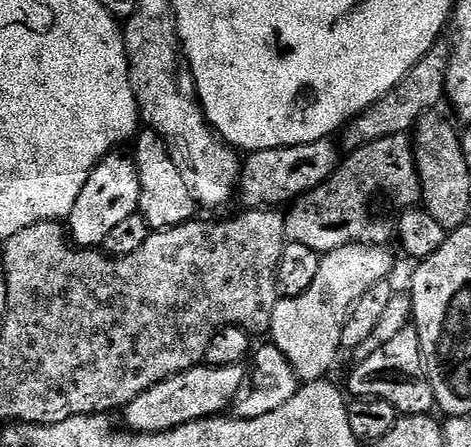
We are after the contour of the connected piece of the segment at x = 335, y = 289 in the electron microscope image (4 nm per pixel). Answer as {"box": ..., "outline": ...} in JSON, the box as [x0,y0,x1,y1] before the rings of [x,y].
{"box":[268,244,393,382],"outline":[[[348,244],[334,252],[324,253],[319,262],[319,274],[311,281],[311,287],[303,290],[295,298],[278,299],[275,310],[271,314],[271,326],[268,335],[271,343],[284,354],[287,362],[293,368],[298,381],[312,382],[326,379],[329,371],[337,364],[337,355],[343,352],[341,339],[343,338],[343,326],[359,298],[375,286],[375,282],[389,280],[389,271],[393,268],[393,256],[388,247],[380,244]]]}

